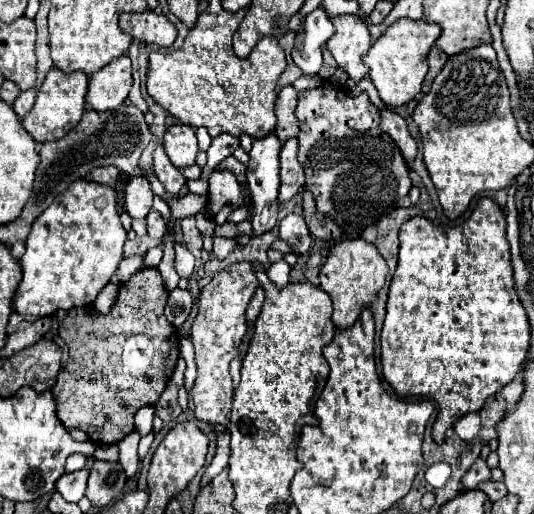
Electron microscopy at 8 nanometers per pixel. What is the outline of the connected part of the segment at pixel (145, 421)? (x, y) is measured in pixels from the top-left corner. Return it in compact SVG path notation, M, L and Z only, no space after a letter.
M140 408L138 416L136 416L136 430L140 436L146 436L148 432L152 432L152 416L154 416L154 408Z

